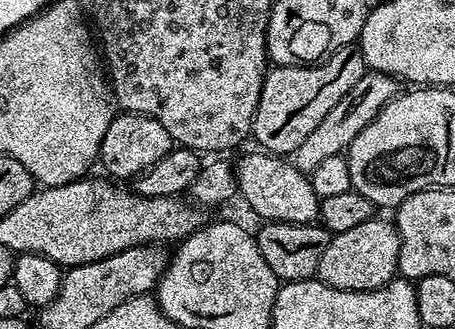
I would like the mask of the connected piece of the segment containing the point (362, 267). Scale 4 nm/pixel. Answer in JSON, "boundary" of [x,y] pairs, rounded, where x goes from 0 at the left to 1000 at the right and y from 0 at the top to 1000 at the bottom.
{"boundary":[[[822,653],[807,678],[787,678],[771,699],[725,717],[719,763],[710,763],[710,787],[701,787],[695,851],[754,884],[815,884],[842,872],[853,854],[862,854],[875,839],[875,799],[877,714],[873,687],[862,669],[835,672],[835,657]]]}

